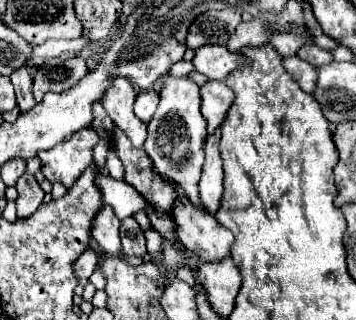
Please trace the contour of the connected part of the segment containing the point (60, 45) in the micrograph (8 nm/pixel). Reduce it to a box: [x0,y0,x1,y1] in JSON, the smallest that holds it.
[29,36,91,68]

